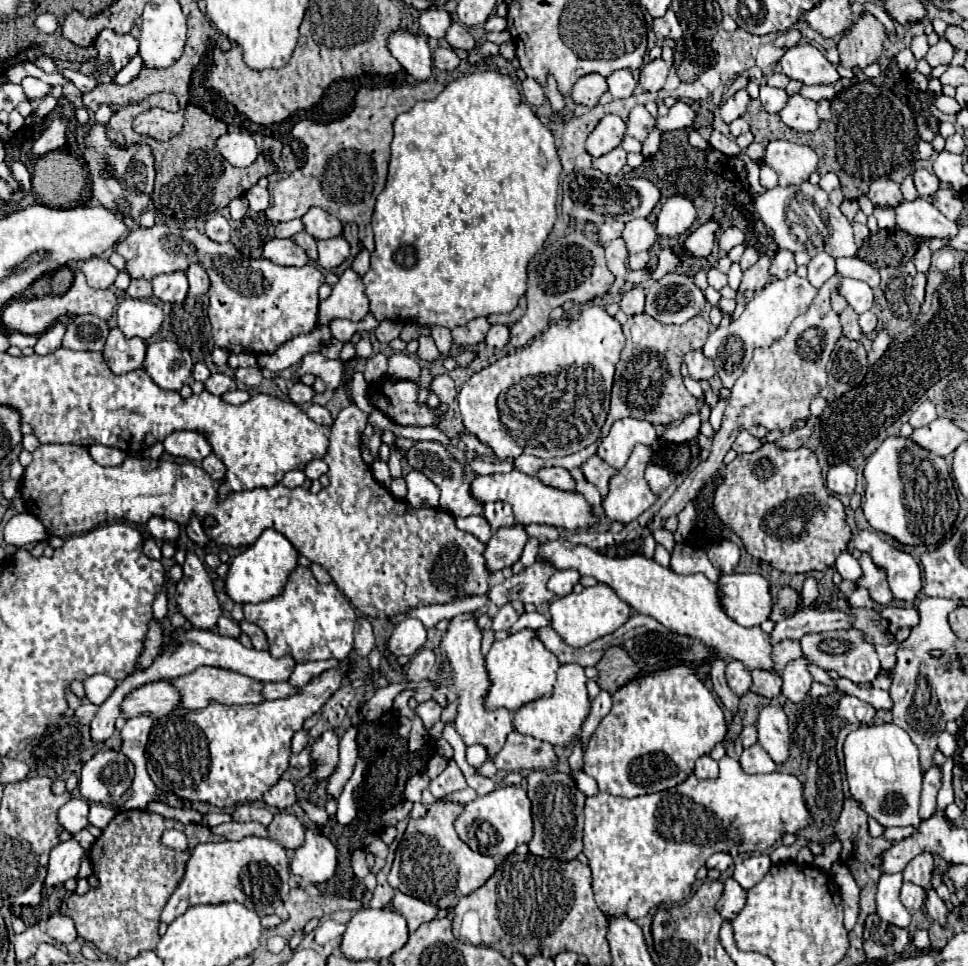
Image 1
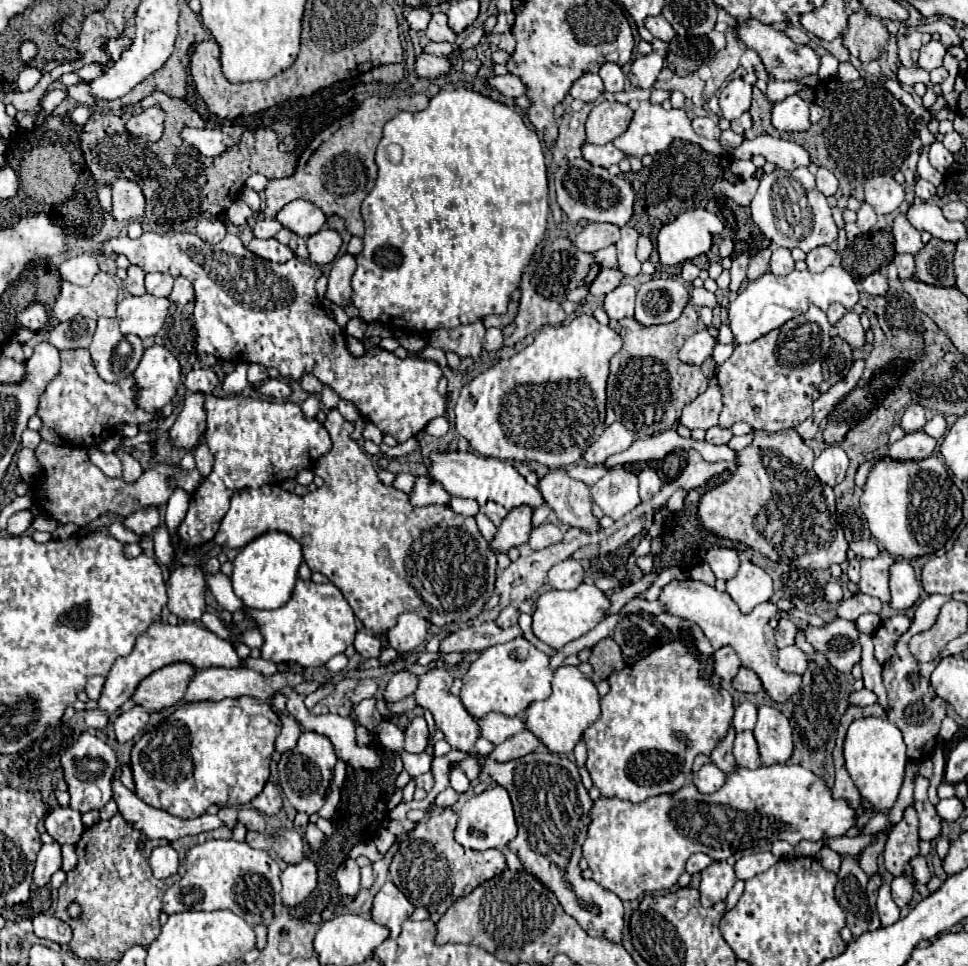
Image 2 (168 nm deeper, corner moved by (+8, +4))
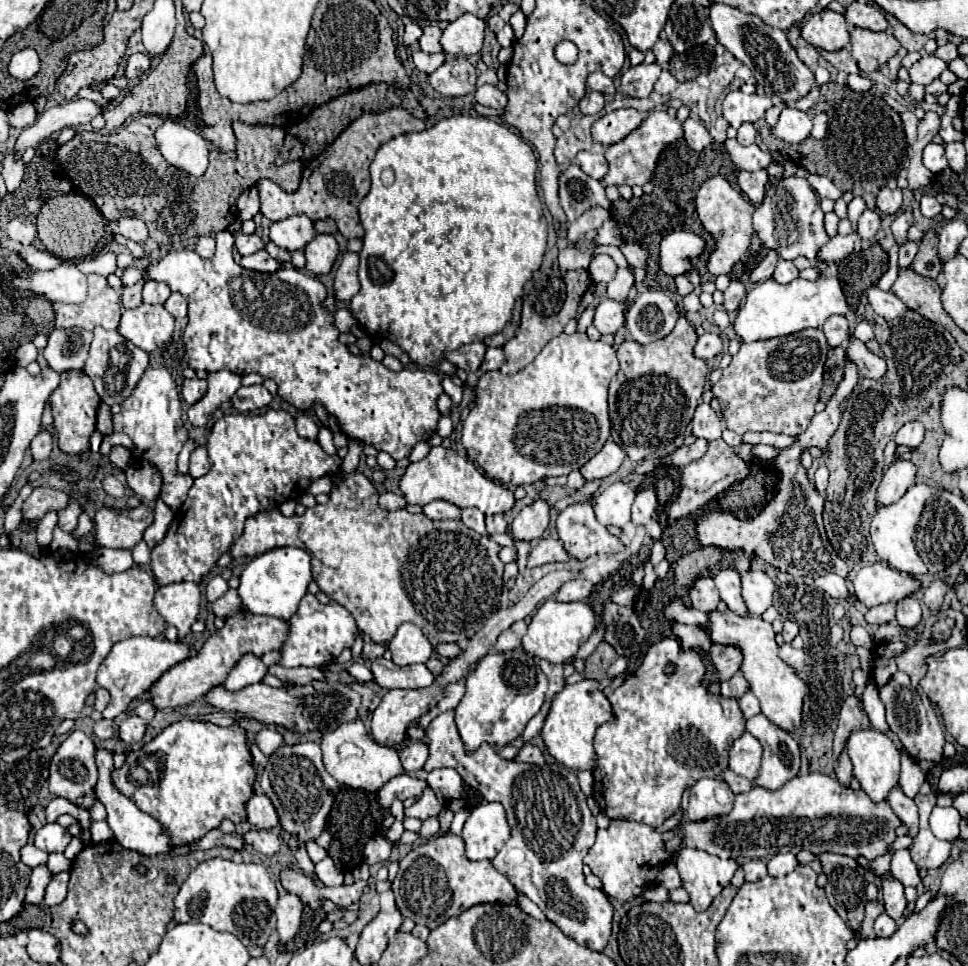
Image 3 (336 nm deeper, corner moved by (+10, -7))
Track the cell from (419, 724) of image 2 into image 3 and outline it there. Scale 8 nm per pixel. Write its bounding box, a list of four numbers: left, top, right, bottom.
[400,742,428,772]

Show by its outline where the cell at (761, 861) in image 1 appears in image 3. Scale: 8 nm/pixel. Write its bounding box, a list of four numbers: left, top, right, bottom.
[743,860,766,882]

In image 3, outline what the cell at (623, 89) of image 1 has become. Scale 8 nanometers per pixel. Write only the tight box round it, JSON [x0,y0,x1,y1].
[586,72,614,96]

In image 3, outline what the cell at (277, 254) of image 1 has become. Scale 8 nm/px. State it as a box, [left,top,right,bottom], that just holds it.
[240,250,280,272]

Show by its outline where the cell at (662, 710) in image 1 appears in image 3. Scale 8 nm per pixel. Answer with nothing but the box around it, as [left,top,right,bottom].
[594,638,746,826]

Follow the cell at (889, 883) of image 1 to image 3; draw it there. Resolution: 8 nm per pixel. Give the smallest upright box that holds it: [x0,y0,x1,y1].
[874,914,896,938]

